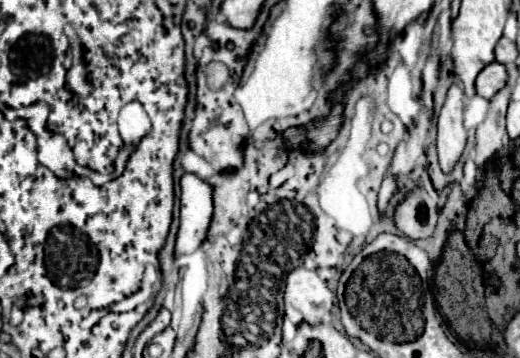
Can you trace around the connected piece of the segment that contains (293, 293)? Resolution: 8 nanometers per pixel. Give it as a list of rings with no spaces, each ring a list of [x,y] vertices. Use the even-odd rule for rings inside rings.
[[[305,267],[295,269],[287,275],[285,287],[285,317],[293,321],[293,325],[307,323],[311,327],[325,321],[325,317],[333,309],[333,293],[319,279],[317,271],[309,271]]]

